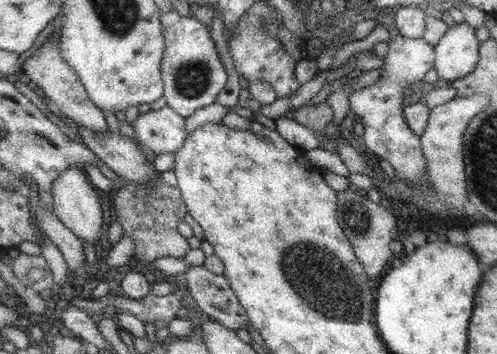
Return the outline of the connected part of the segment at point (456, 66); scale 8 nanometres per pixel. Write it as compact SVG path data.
M466 22L450 27L434 50L434 68L439 78L448 82L469 76L481 62L481 40L477 38L477 29Z

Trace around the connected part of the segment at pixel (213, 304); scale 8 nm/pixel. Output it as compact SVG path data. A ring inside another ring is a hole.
M192 266L182 276L193 302L204 314L212 316L230 330L250 326L246 309L242 307L236 293L224 275L214 274L204 266Z

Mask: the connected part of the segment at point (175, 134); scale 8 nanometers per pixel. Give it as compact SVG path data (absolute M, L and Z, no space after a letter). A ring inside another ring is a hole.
M168 105L149 112L140 112L136 120L131 122L137 136L138 147L160 153L175 153L182 148L187 132L186 119Z

